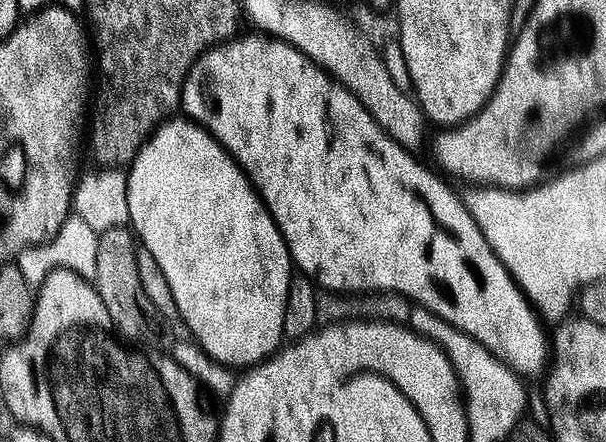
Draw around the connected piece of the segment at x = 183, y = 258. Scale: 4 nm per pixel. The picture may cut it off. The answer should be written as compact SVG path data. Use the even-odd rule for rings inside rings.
M171 118L158 125L154 135L142 145L142 149L135 154L128 168L126 185L128 186L128 214L130 224L140 241L141 247L147 248L156 258L156 266L164 270L164 278L168 278L168 287L172 290L172 298L176 298L176 306L181 323L186 323L186 328L191 332L197 345L222 365L253 366L269 357L283 343L284 310L286 299L292 279L292 261L290 251L286 248L286 239L282 237L282 231L270 216L270 211L262 201L250 179L242 172L241 166L230 157L229 152L223 148L215 136L210 135L200 124L194 123L189 118Z

